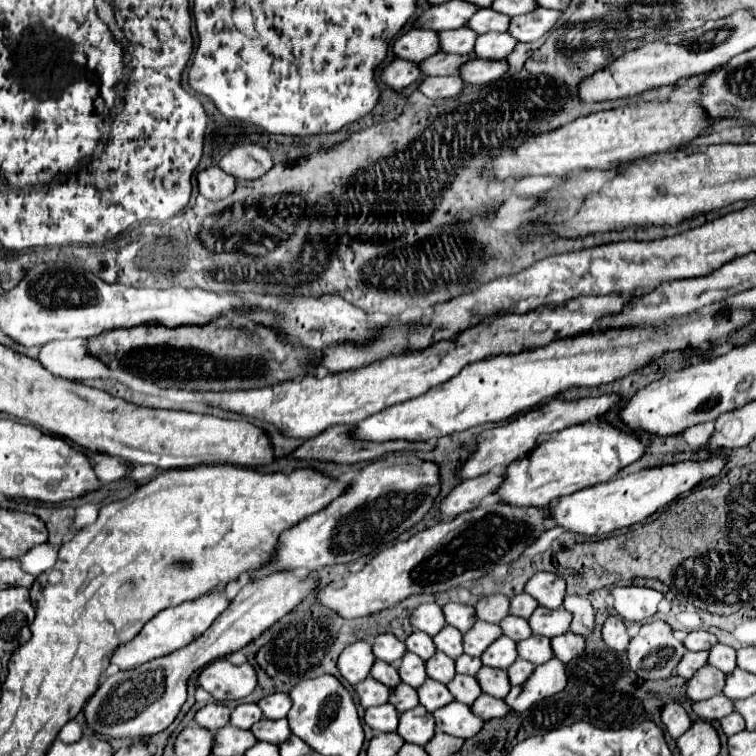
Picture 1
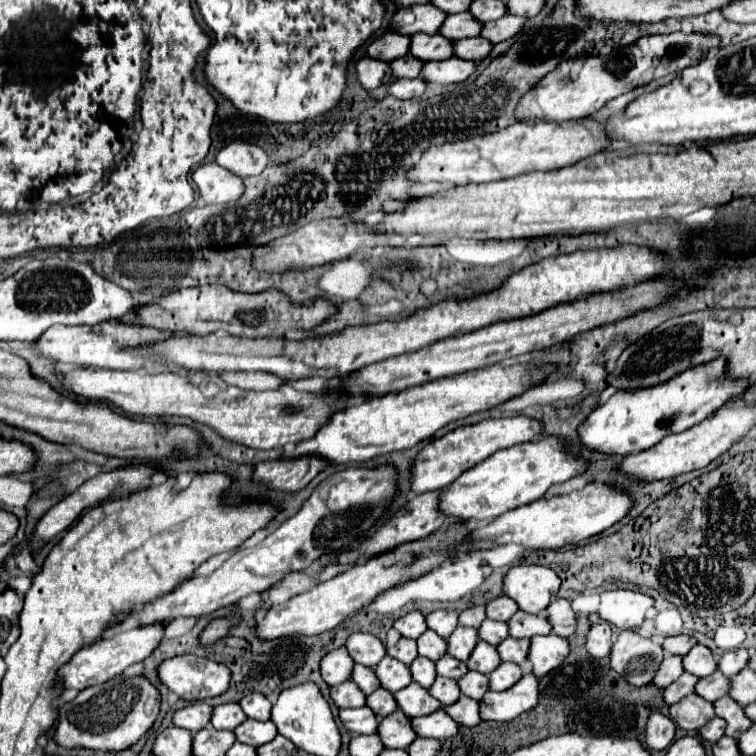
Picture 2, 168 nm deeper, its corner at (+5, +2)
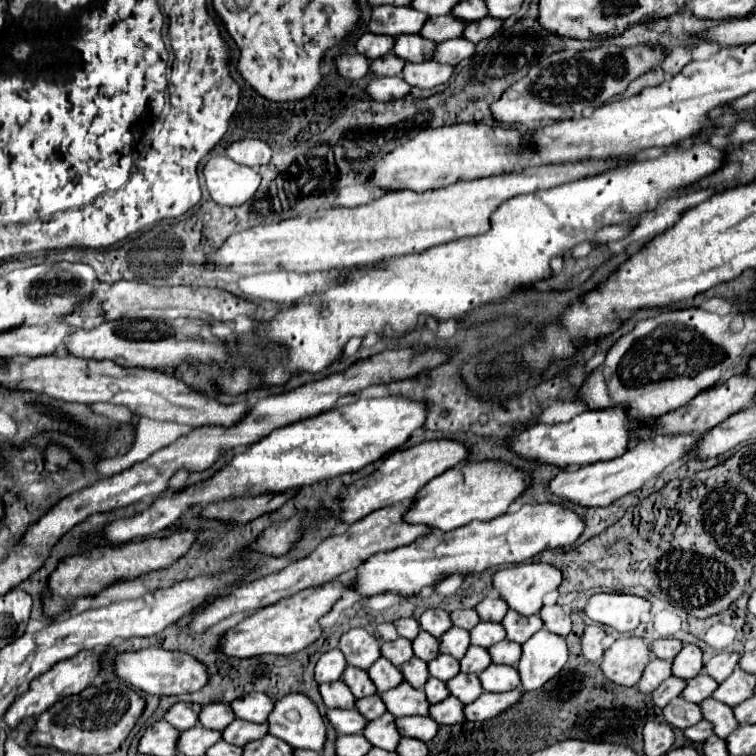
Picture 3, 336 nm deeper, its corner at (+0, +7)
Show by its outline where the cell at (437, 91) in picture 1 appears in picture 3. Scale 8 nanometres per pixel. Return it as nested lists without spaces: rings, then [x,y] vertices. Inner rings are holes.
[[[396,76],[396,78],[376,78],[366,88],[368,96],[372,100],[378,100],[378,102],[404,98],[404,96],[410,94],[410,90],[412,90],[412,86],[402,76]]]

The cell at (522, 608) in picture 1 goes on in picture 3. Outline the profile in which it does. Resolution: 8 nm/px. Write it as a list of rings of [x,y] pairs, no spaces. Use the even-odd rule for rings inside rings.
[[[484,598],[476,606],[476,612],[480,614],[482,620],[500,622],[504,618],[504,612],[508,612],[508,604],[504,604],[504,600],[500,600],[500,598]]]

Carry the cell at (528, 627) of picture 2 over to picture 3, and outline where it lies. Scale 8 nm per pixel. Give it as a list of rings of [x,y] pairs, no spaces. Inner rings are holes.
[[[508,612],[502,620],[502,626],[506,628],[506,638],[518,644],[524,644],[532,634],[536,634],[544,624],[540,620],[540,616],[532,614],[532,616],[522,616],[518,612]]]

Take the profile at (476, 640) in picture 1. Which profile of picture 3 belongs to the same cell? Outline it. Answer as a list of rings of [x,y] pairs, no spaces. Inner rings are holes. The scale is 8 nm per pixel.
[[[450,628],[446,634],[440,636],[440,652],[450,654],[454,658],[462,658],[470,646],[470,632],[464,628]]]

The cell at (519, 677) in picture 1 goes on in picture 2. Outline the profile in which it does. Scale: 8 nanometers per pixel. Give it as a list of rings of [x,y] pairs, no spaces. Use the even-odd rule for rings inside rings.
[[[501,663],[495,671],[489,673],[489,689],[491,691],[505,691],[513,687],[523,677],[523,671],[515,663]]]

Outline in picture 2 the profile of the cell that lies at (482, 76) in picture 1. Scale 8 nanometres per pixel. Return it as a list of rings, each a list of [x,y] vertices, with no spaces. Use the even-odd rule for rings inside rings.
[[[449,57],[447,61],[427,61],[421,69],[421,79],[435,85],[461,83],[475,73],[473,61],[463,61],[459,57]]]

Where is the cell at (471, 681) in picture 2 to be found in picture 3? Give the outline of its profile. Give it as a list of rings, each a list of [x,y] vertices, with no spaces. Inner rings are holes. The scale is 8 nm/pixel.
[[[456,674],[452,680],[446,682],[448,690],[452,696],[456,696],[458,700],[462,700],[464,704],[474,702],[484,690],[480,688],[480,678],[476,674]]]

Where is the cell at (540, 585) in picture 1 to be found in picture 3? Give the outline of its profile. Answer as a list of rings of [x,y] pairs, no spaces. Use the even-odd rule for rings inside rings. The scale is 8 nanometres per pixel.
[[[524,562],[512,568],[498,570],[492,578],[498,594],[508,606],[524,616],[538,614],[544,594],[556,590],[562,582],[562,572],[556,566],[542,562]]]

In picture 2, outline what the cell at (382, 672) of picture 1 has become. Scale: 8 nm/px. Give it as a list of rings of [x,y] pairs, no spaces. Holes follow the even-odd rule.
[[[355,665],[355,667],[353,667],[351,681],[353,681],[365,695],[369,695],[369,693],[373,693],[375,689],[379,689],[379,679],[375,677],[373,669],[367,669],[367,667],[363,667],[363,665]]]

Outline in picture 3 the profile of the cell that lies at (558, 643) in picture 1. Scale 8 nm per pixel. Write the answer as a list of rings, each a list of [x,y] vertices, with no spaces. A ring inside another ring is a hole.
[[[542,628],[522,646],[522,658],[518,664],[524,690],[536,690],[552,676],[556,676],[568,660],[568,646],[562,636]]]

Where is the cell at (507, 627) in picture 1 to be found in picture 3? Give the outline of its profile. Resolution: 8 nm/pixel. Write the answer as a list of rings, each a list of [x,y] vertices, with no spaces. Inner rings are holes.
[[[478,622],[470,630],[470,638],[472,638],[472,644],[490,648],[492,644],[504,640],[504,626],[498,622]]]

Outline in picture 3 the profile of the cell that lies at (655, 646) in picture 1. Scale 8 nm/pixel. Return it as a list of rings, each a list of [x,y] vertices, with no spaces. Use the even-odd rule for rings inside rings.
[[[624,636],[606,650],[600,666],[608,680],[622,686],[636,686],[652,658],[652,648],[648,648],[644,638]]]

